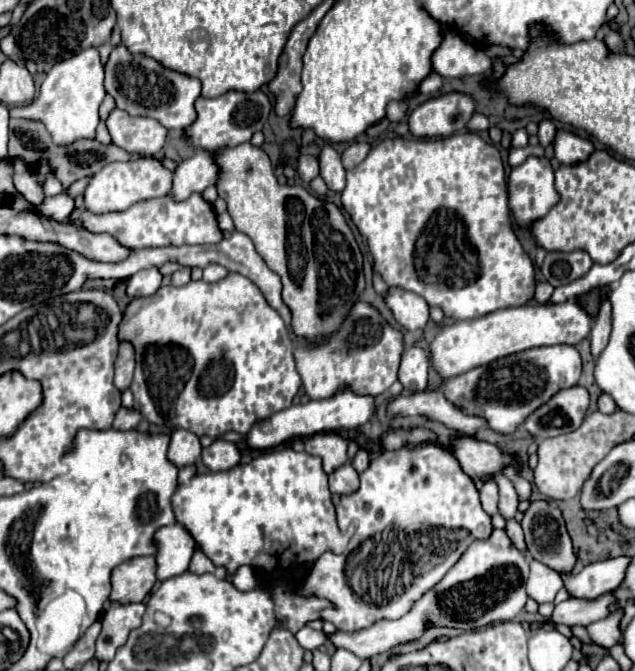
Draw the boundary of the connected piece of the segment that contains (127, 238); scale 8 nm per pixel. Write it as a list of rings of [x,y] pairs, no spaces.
[[[191,194],[185,202],[173,202],[171,196],[151,198],[137,202],[125,212],[111,214],[91,214],[85,208],[77,208],[71,222],[81,224],[89,232],[107,232],[125,248],[157,248],[157,246],[185,246],[185,244],[215,244],[221,242],[223,232],[217,226],[217,216],[213,204],[203,202],[201,194]]]

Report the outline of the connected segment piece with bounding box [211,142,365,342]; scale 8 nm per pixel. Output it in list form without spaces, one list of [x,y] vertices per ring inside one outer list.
[[[251,142],[239,144],[235,148],[213,150],[211,156],[219,166],[217,192],[227,202],[227,212],[231,214],[237,232],[247,234],[265,264],[281,276],[283,302],[291,308],[293,314],[293,332],[313,342],[331,336],[341,326],[351,306],[361,298],[361,292],[365,288],[363,256],[341,210],[333,202],[319,200],[303,186],[281,186],[271,170],[269,156]]]

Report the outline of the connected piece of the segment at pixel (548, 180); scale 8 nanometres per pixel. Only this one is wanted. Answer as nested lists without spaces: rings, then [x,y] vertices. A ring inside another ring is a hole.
[[[531,156],[531,158],[527,158],[527,162],[513,168],[509,174],[509,180],[507,180],[507,188],[509,188],[509,210],[519,228],[529,230],[533,222],[543,218],[559,202],[559,194],[553,186],[553,168],[547,158]]]

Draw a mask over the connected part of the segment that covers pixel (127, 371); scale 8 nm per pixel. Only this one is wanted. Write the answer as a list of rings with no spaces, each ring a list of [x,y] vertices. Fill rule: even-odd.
[[[123,342],[119,346],[119,356],[115,360],[115,388],[119,392],[127,390],[131,380],[133,380],[133,370],[135,370],[135,352],[129,342]]]

